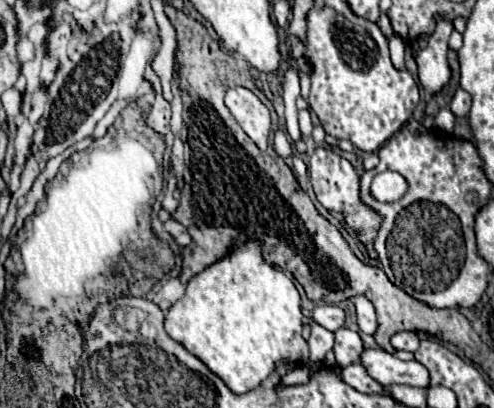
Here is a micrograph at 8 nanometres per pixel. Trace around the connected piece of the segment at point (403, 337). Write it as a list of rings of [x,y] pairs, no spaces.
[[[397,332],[393,338],[391,338],[391,344],[393,348],[397,350],[409,350],[409,352],[415,352],[419,348],[419,336],[415,332]]]

